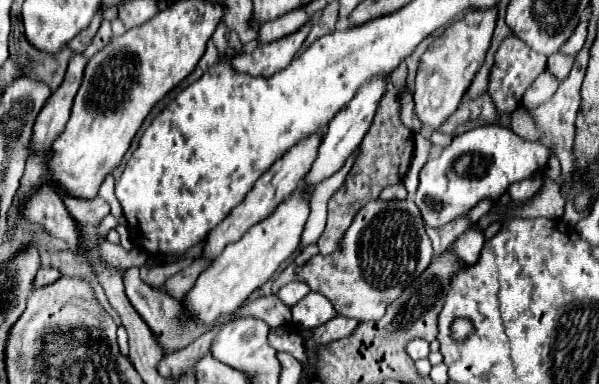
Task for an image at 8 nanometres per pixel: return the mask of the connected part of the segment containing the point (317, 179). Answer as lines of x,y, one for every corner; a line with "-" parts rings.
376,77
372,79
368,85
364,85
356,97
332,119
326,135
322,137
322,143
320,143
320,149
318,149
318,157
316,161
312,163
310,171
306,173
306,177
302,179
302,185
306,191
314,191
324,179
332,177
336,171
342,169
342,165
346,163
346,159
358,149
362,137
364,137
364,131
368,131
370,123
372,123
372,117
374,117
374,111
376,111
376,105
380,101
380,97
384,95
384,77

